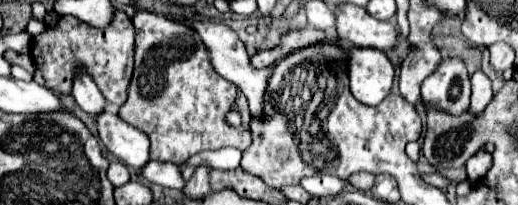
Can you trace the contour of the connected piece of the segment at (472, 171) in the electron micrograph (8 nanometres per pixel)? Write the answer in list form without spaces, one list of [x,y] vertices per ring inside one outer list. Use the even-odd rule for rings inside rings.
[[[485,148],[477,150],[477,154],[473,154],[467,160],[467,176],[473,184],[477,184],[481,178],[485,178],[489,168],[491,168],[491,154]]]

